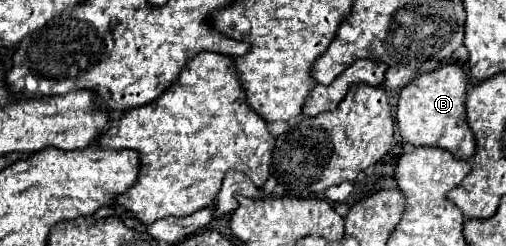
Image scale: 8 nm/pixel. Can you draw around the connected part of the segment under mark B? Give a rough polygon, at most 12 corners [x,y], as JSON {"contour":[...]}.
{"contour":[[461,65],[399,93],[405,143],[475,155]]}

